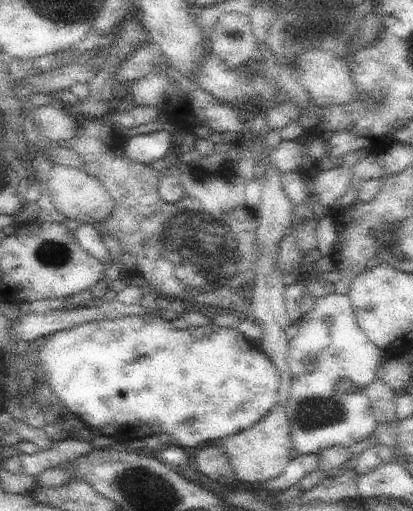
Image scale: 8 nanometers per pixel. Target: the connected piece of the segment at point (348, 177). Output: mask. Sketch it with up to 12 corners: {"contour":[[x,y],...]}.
{"contour":[[350,152],[338,168],[314,177],[314,194],[329,209],[356,183],[355,164],[369,155]]}

